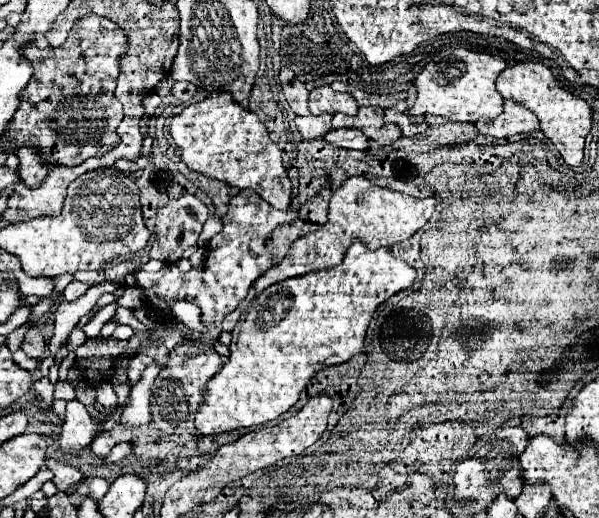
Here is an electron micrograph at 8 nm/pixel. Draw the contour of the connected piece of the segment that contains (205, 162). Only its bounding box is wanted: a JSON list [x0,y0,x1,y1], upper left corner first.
[171,91,291,209]

